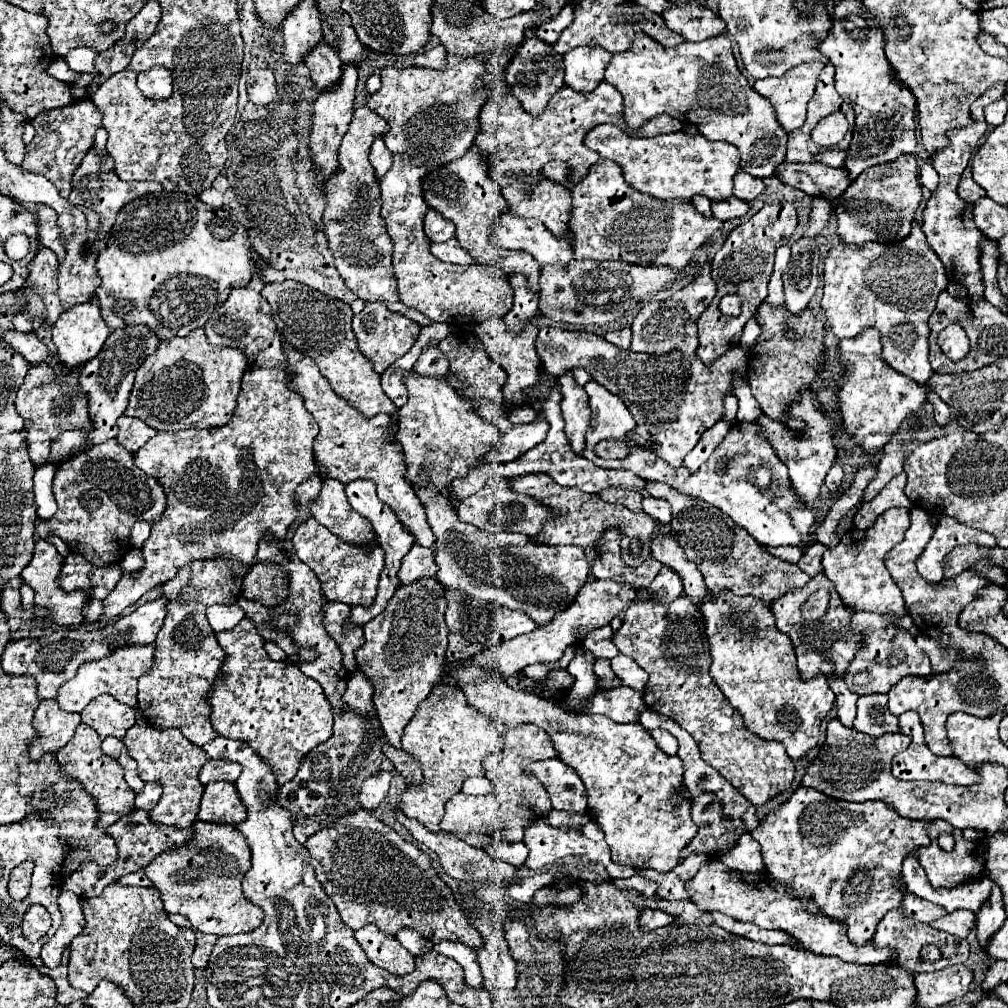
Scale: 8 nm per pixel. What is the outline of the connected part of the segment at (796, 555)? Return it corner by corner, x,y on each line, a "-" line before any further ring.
766,547
766,551
772,553
778,559
784,559
784,561
794,563
794,565
798,565
798,561
802,557
802,551
798,547

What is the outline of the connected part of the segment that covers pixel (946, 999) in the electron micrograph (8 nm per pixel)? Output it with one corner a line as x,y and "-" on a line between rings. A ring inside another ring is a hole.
950,965
932,973
914,973
914,1003
920,1007
940,1007
960,999
968,993
972,977
972,971
968,971
964,965

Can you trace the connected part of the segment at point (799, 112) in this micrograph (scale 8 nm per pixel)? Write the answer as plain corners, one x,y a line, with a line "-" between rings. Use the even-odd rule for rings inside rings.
804,63
780,77
766,77
754,83
754,89
774,105
778,121
788,133
806,121
806,105
822,69
822,63

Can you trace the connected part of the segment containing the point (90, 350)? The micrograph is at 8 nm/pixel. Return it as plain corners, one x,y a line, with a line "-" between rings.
88,301
88,303
66,309
52,327
52,341
58,349
58,357
60,357
62,365
66,365
66,367
76,367
76,365
82,365
90,359
94,359
98,355
98,351
102,349
104,341
108,339
108,335
110,335
110,329
106,327
104,319
100,317
100,305
96,301

